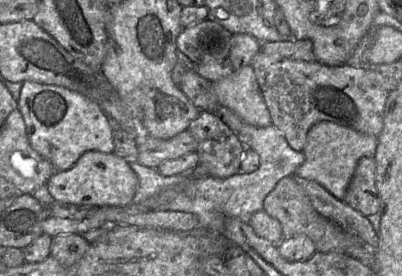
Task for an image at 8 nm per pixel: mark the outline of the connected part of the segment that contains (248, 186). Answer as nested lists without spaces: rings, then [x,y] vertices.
[[[224,106],[218,107],[215,114],[231,129],[246,148],[253,149],[260,157],[259,167],[251,173],[238,172],[228,178],[202,176],[163,176],[157,169],[144,166],[136,159],[129,160],[132,170],[138,177],[138,187],[133,203],[141,204],[162,189],[179,187],[177,197],[158,210],[172,210],[191,213],[199,220],[200,229],[222,234],[227,217],[237,217],[248,223],[251,215],[263,209],[265,197],[277,182],[296,174],[297,168],[305,161],[303,151],[295,151],[288,144],[284,134],[275,126],[256,127],[242,121],[234,112]]]

